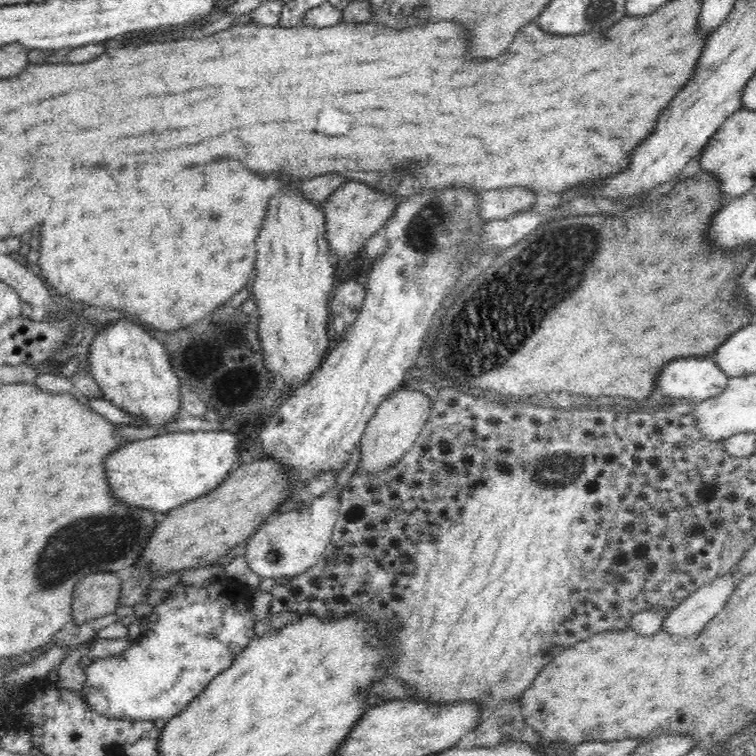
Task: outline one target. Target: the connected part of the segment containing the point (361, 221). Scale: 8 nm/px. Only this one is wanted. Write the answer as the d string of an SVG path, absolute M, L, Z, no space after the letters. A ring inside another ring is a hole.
M344 182L321 204L326 215L326 237L333 257L361 257L367 240L386 226L398 208L394 195L386 195L362 182Z

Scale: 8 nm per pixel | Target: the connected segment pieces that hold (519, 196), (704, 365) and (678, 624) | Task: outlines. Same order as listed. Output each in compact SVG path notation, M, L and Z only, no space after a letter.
M502 188L502 190L486 190L478 198L480 217L490 220L510 218L522 210L530 210L536 205L536 196L524 188Z
M712 356L688 357L673 360L665 364L655 378L655 389L676 401L693 399L695 402L703 401L722 394L728 384L729 376L726 376L720 367L714 362Z
M738 562L728 574L714 578L712 584L698 588L671 609L662 623L661 630L672 636L700 633L707 622L724 608L742 578L744 576L741 576Z

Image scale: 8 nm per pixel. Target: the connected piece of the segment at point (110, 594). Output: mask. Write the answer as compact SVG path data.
M97 572L76 583L71 614L73 624L112 614L118 607L122 582L116 573Z

